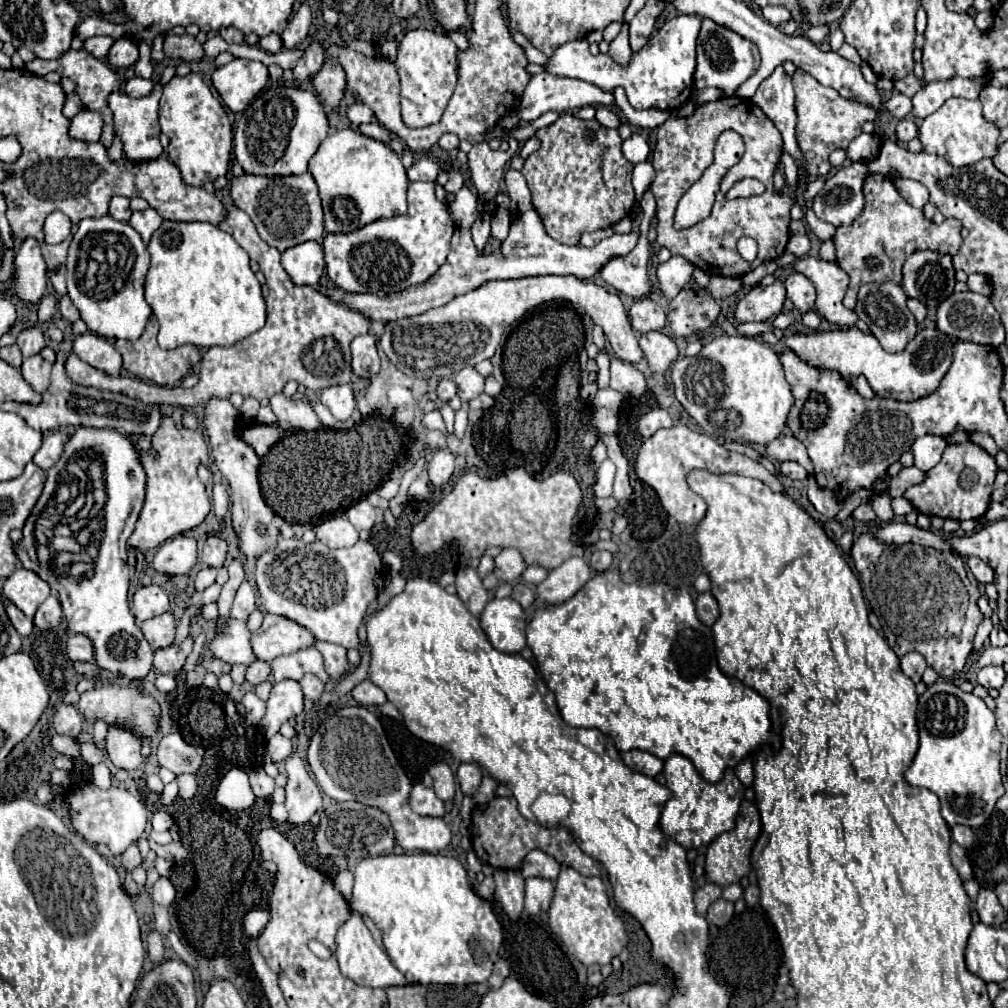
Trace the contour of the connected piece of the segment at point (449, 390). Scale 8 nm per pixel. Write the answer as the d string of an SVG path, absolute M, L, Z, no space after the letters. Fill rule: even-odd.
M442 379L438 383L438 397L442 401L450 401L456 395L456 383L452 379Z

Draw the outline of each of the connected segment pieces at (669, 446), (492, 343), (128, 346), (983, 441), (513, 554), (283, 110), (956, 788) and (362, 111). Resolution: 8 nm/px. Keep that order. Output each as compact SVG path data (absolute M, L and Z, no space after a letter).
M686 425L656 431L648 441L644 441L644 445L638 451L638 459L636 459L636 475L644 483L654 487L654 491L660 497L662 507L682 525L698 525L708 511L706 501L700 495L696 495L686 483L686 475L692 473L694 469L706 469L710 473L736 473L744 477L754 477L766 483L772 491L786 493L784 485L760 461L748 455L736 453L736 451L728 451L716 439L702 435L698 431L692 431Z
M558 275L488 281L464 295L454 297L444 307L430 309L416 317L404 317L386 323L384 333L380 337L380 347L386 353L386 357L394 363L394 367L408 377L426 381L450 377L468 363L476 365L484 359L490 359L498 349L506 327L520 319L528 309L554 299L566 299L580 305L594 319L594 323L604 329L612 353L618 359L634 365L644 359L644 353L638 345L638 339L632 331L632 325L618 295L608 293L606 289L594 283L584 283L576 277Z
M150 317L142 337L138 341L126 341L126 339L118 339L114 343L116 351L122 355L124 359L124 369L142 379L142 381L152 381L156 385L176 385L182 381L182 377L192 371L198 361L200 361L200 349L196 345L182 345L176 349L160 349L156 343L156 335L158 335L158 321L156 317Z
M974 431L974 433L970 433L970 437L972 437L972 439L974 439L974 443L976 443L976 445L980 445L984 451L988 451L990 455L996 455L996 451L998 451L998 445L994 443L994 439L992 439L988 433Z
M502 549L502 553L494 561L496 561L494 567L496 577L506 583L518 581L526 569L526 561L518 549Z
M268 87L244 111L234 127L234 157L252 175L302 175L310 157L328 137L322 99L300 87Z
M936 681L926 689L924 695L918 697L916 721L920 731L920 747L912 765L904 773L904 779L912 787L926 787L938 795L942 803L942 817L950 827L954 825L980 827L992 815L996 799L1004 795L1002 777L1000 777L1002 735L996 727L994 711L990 711L986 703L978 699L974 693L964 693L950 681Z
M362 101L352 103L352 105L348 107L346 115L348 115L348 119L350 119L350 123L352 123L354 127L358 127L358 125L362 125L362 123L370 123L372 117L374 117L372 109L370 109L368 105L364 105Z

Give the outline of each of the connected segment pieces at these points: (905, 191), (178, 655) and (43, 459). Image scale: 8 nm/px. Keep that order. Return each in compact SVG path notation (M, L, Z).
M896 179L894 181L896 189L900 191L900 195L916 207L924 207L928 203L928 189L924 185L920 185L920 181L912 181L912 179Z
M184 639L180 645L170 645L168 649L160 649L154 653L154 669L160 673L172 673L176 675L182 671L184 661L188 659L192 651L192 639Z
M50 431L48 435L44 435L44 443L42 443L40 451L34 455L34 463L44 471L50 469L52 465L56 465L56 461L64 453L66 441L68 441L68 433L64 433L64 431Z

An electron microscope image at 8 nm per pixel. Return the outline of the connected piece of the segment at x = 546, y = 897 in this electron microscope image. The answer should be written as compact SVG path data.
M540 877L526 879L526 905L524 905L526 913L540 915L548 911L552 901L552 891L554 883L550 879L540 879Z

